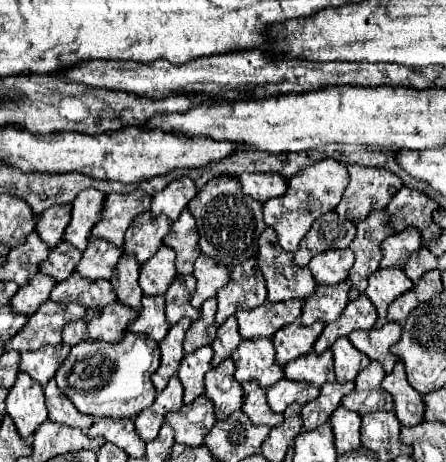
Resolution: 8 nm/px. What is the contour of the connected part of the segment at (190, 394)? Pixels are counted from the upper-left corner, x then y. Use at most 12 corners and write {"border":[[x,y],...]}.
{"border":[[212,349],[184,355],[178,379],[184,403],[204,393],[204,375],[212,369]]}

